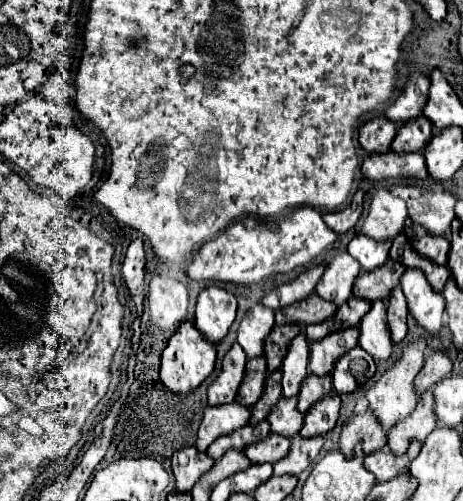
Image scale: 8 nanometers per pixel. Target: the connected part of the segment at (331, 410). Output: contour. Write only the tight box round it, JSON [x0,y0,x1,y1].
[300,393,340,439]

